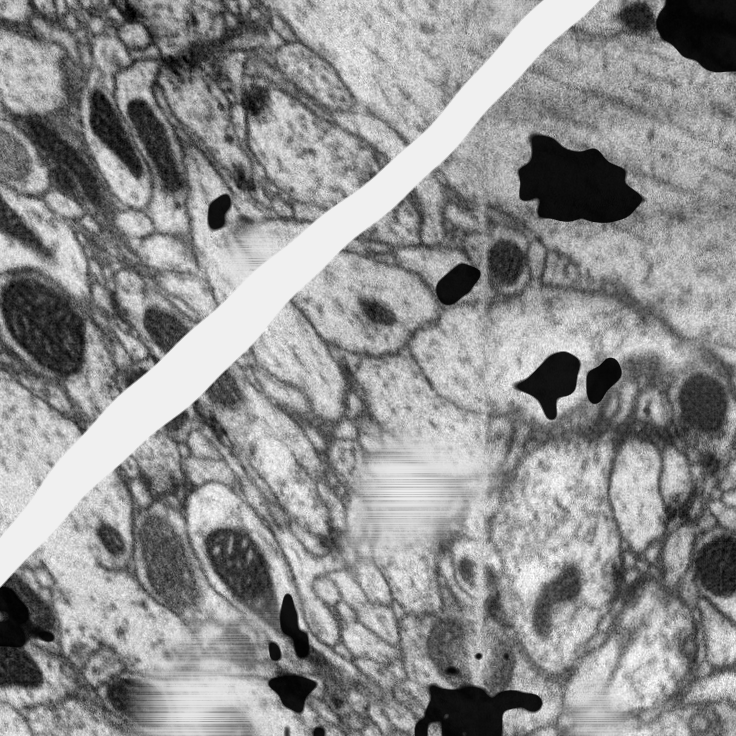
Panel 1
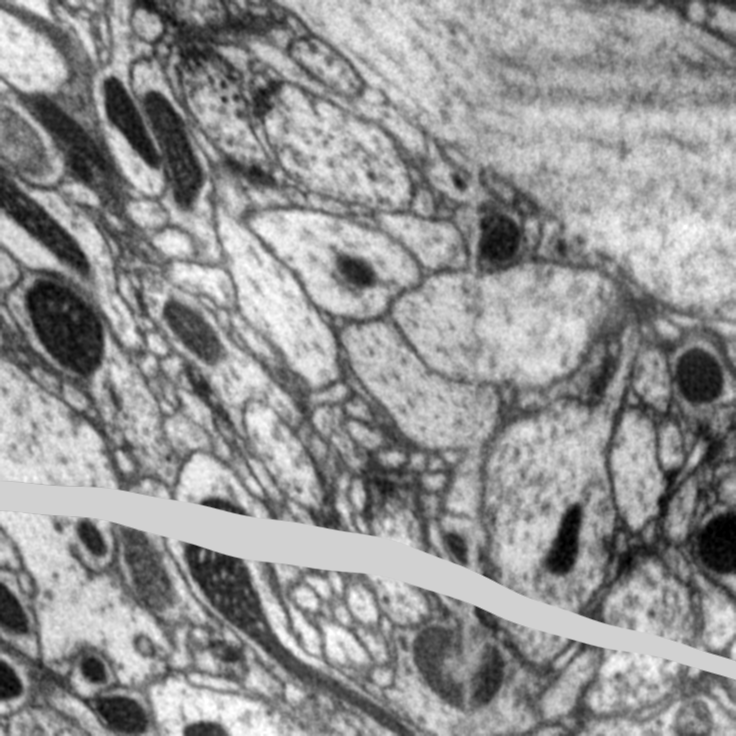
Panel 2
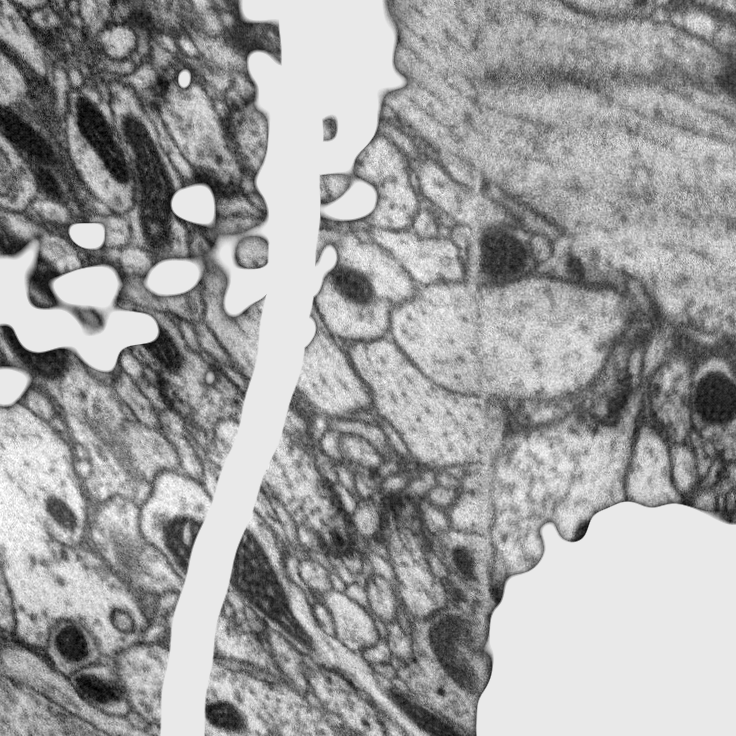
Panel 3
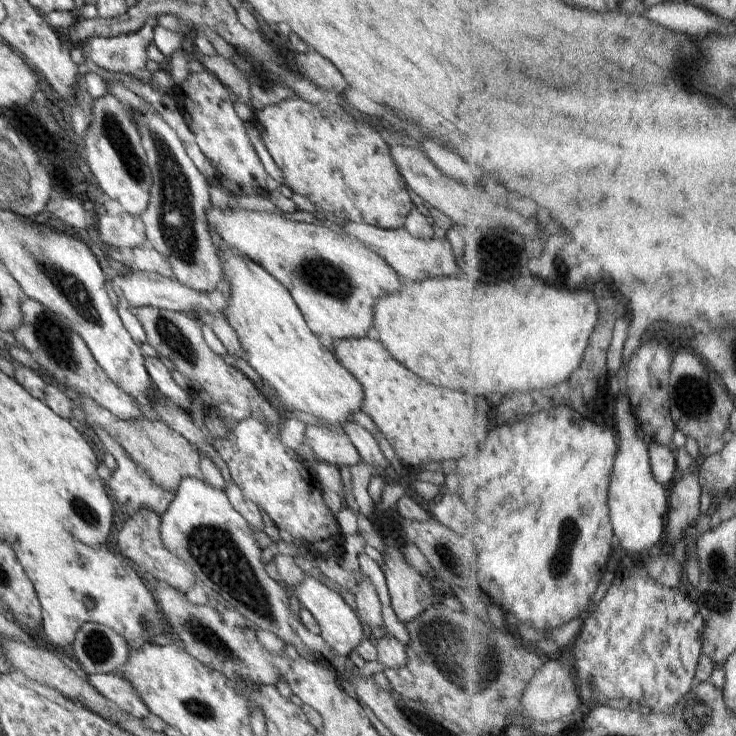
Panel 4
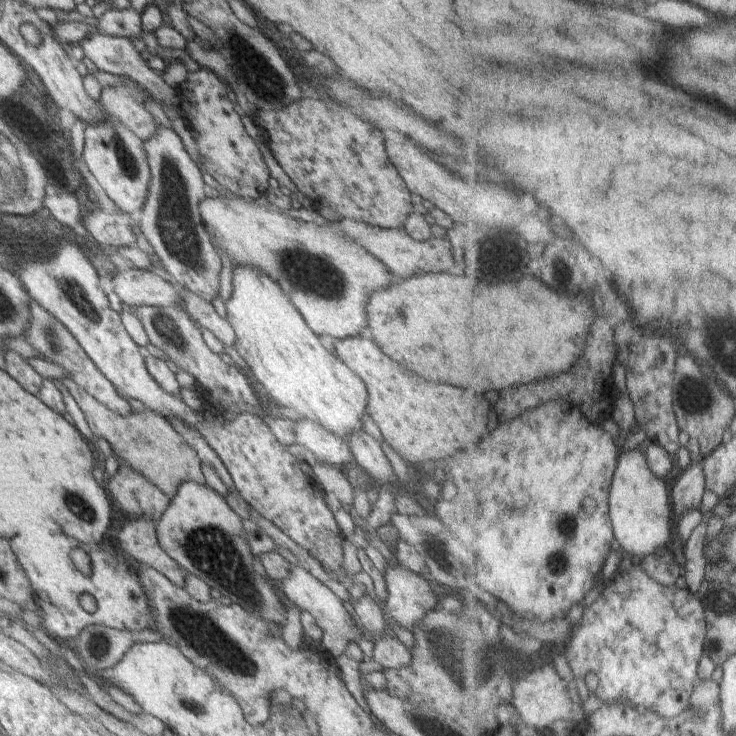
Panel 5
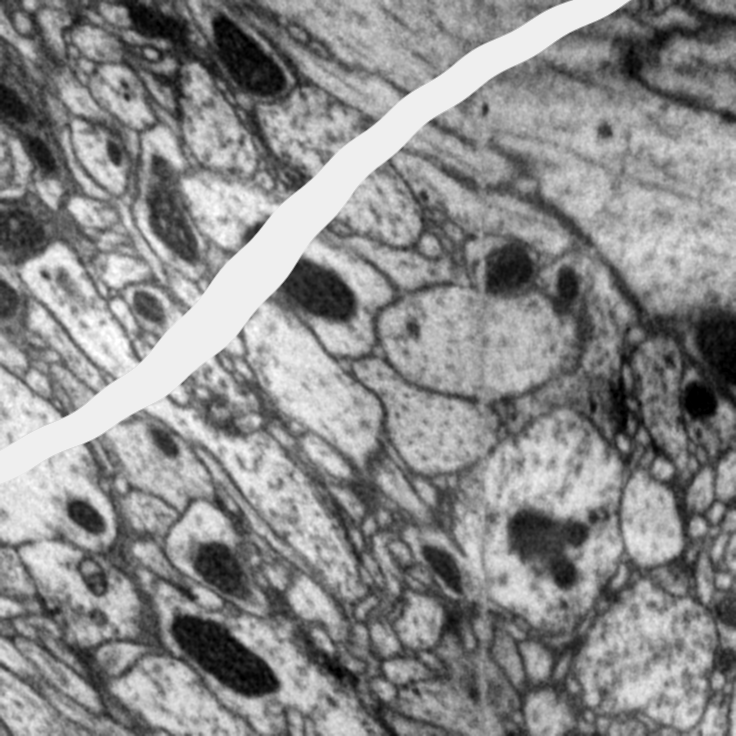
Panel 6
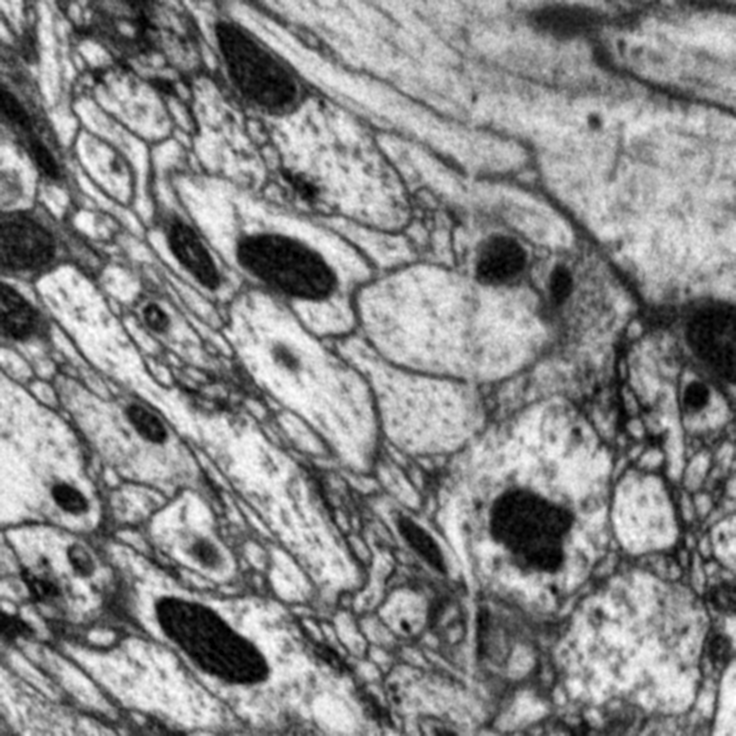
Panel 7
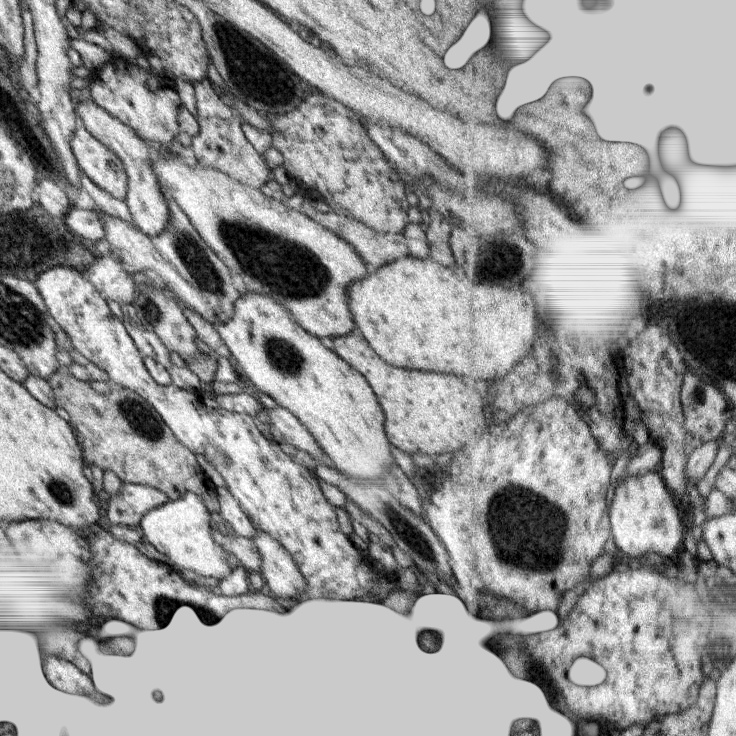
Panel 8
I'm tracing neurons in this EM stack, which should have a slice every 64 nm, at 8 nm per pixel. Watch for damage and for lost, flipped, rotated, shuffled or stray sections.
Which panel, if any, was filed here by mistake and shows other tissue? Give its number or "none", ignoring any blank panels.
none

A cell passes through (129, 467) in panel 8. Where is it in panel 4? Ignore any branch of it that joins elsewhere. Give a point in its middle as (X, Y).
(168, 458)

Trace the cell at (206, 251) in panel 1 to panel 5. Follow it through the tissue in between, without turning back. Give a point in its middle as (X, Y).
(297, 371)

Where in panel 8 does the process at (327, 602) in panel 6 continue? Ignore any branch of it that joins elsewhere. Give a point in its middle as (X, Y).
(278, 568)

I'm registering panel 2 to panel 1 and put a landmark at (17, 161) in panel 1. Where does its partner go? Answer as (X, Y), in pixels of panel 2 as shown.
(37, 151)

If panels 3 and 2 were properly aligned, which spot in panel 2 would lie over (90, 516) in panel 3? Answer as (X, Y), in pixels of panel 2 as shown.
(114, 536)

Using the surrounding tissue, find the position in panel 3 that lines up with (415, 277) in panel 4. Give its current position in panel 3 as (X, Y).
(420, 278)

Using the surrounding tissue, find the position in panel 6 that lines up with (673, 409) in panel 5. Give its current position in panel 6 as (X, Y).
(679, 416)

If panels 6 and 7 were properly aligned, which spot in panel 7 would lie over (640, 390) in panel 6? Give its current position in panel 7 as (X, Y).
(635, 383)

